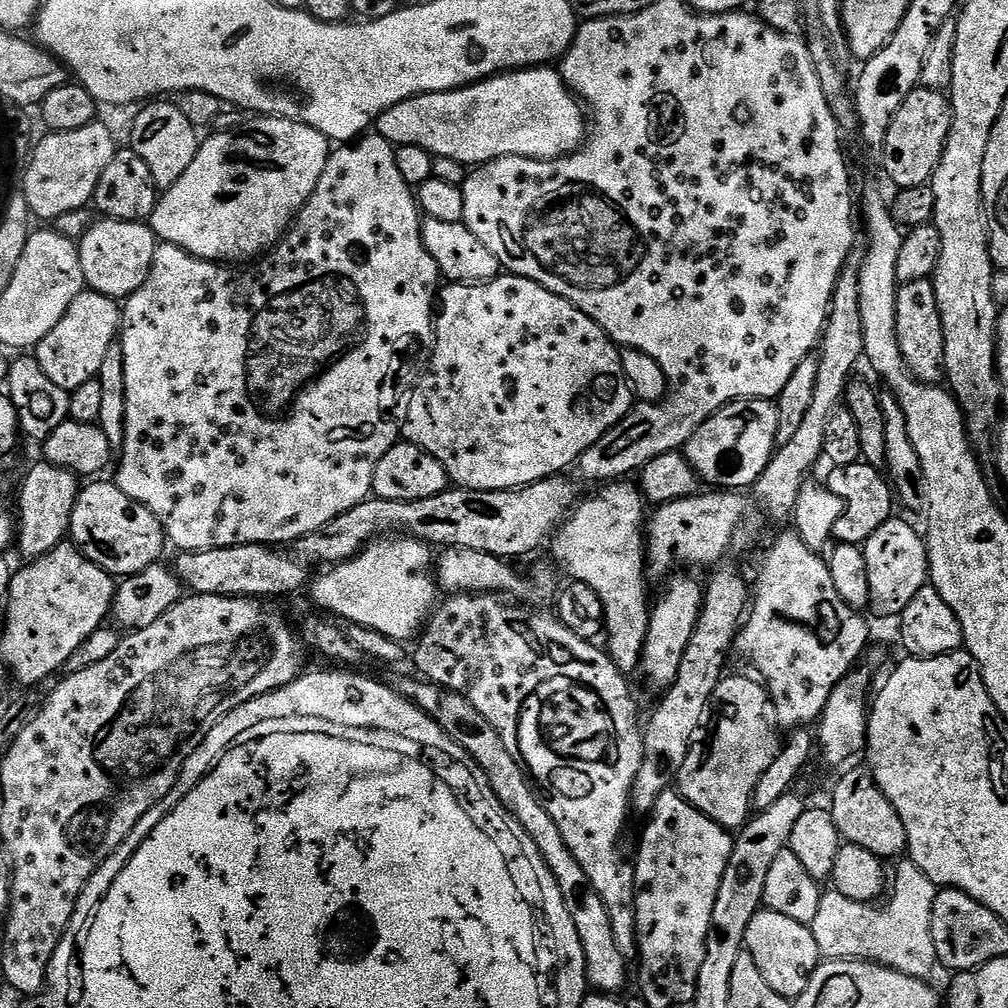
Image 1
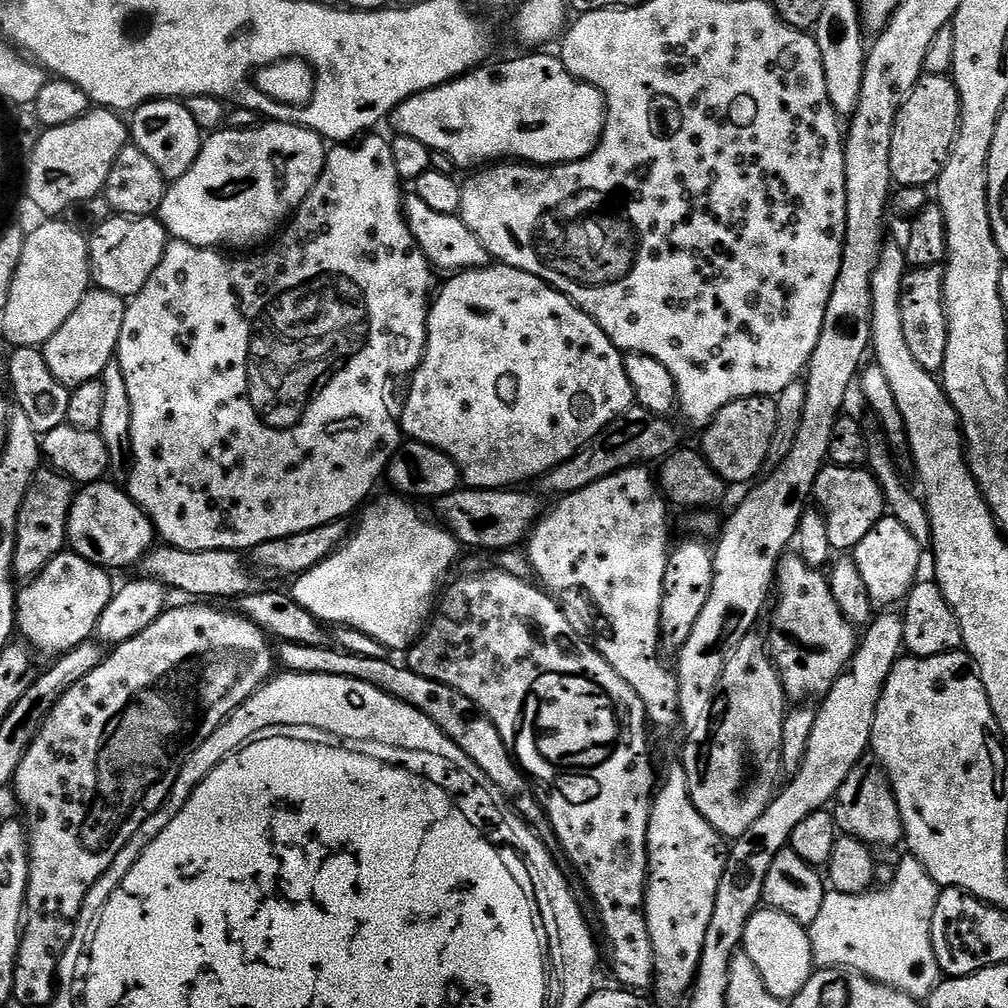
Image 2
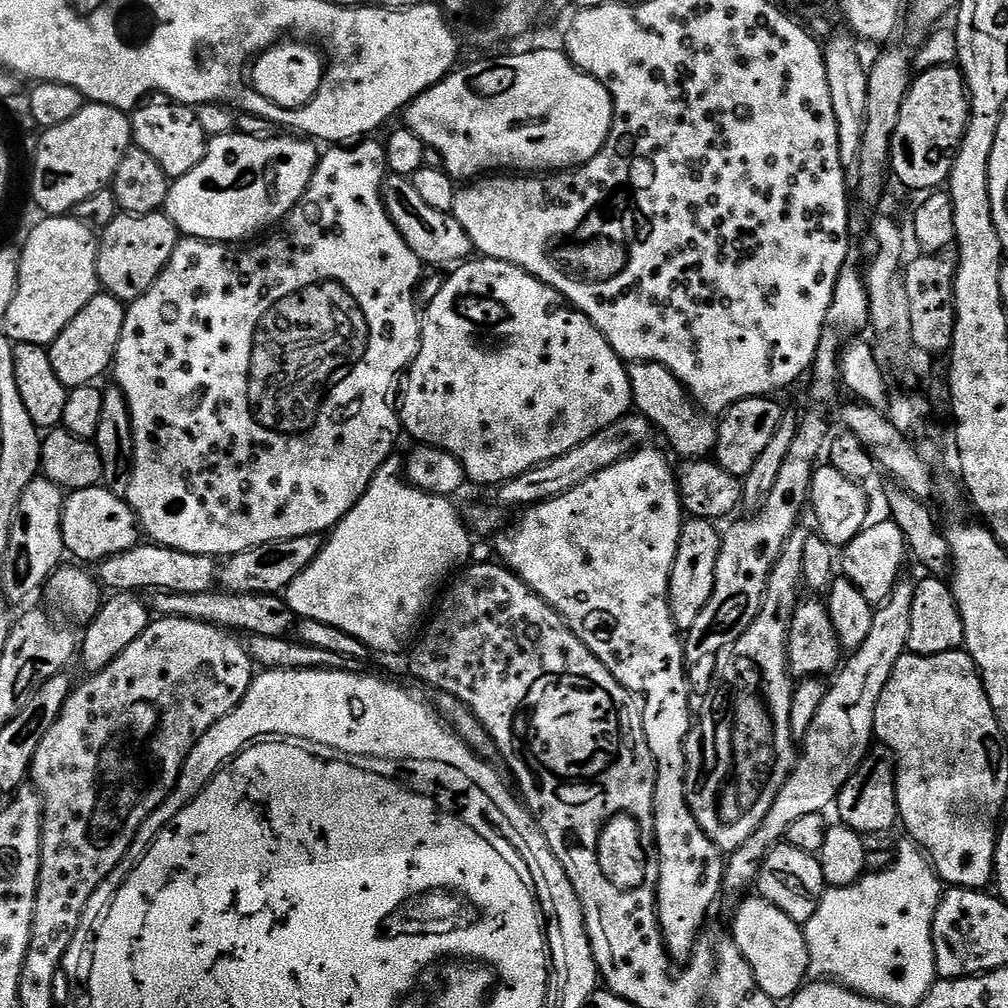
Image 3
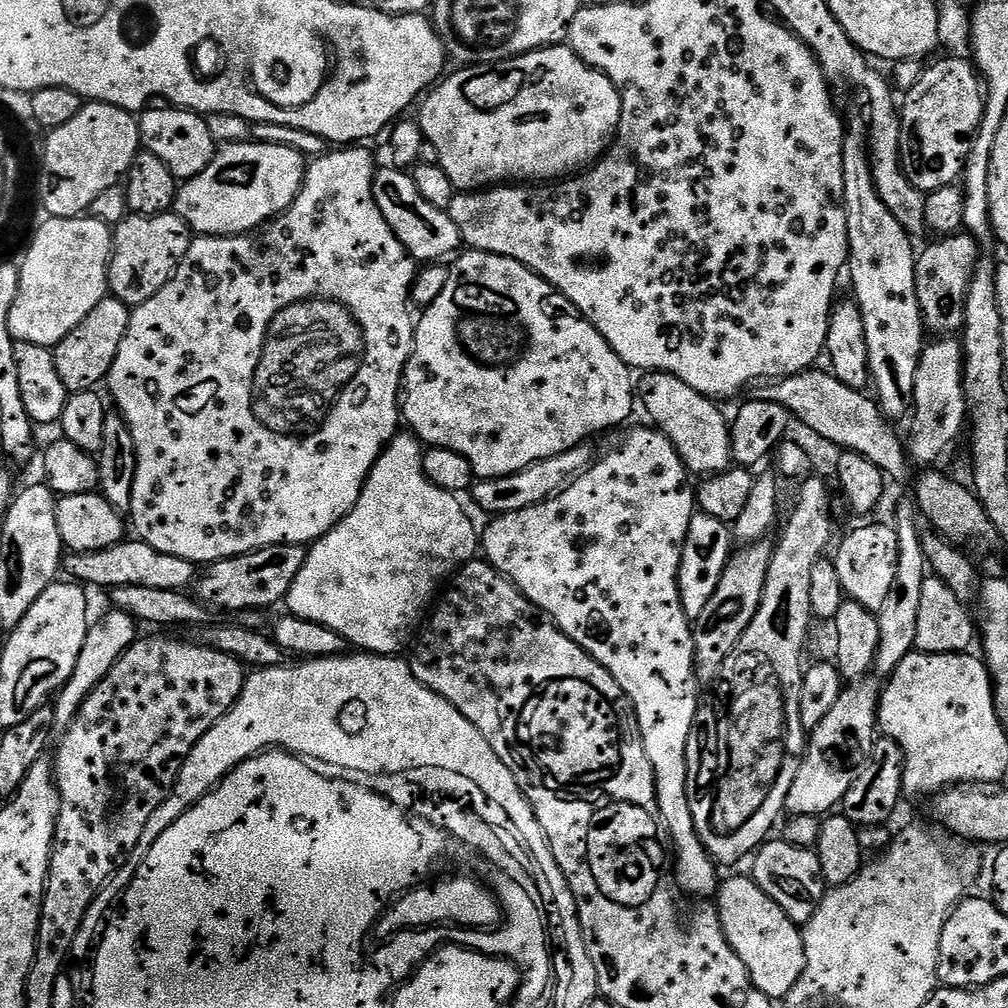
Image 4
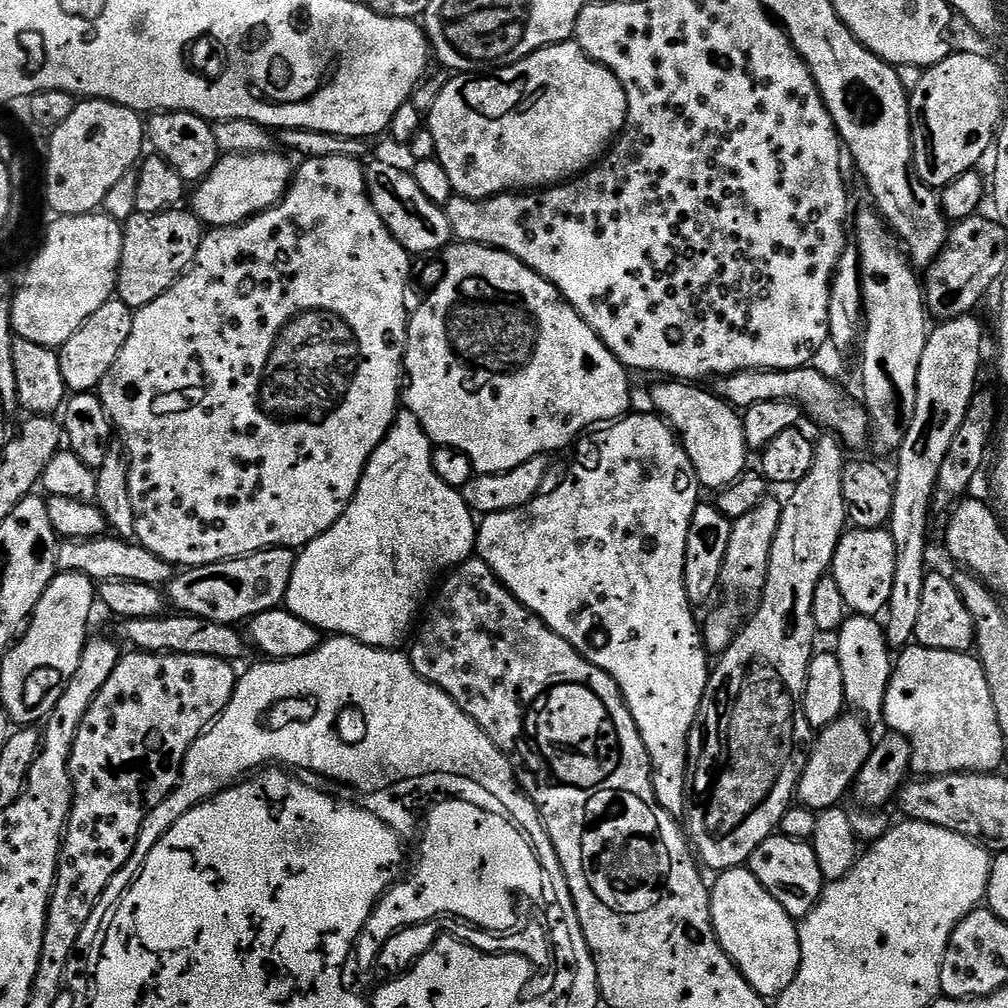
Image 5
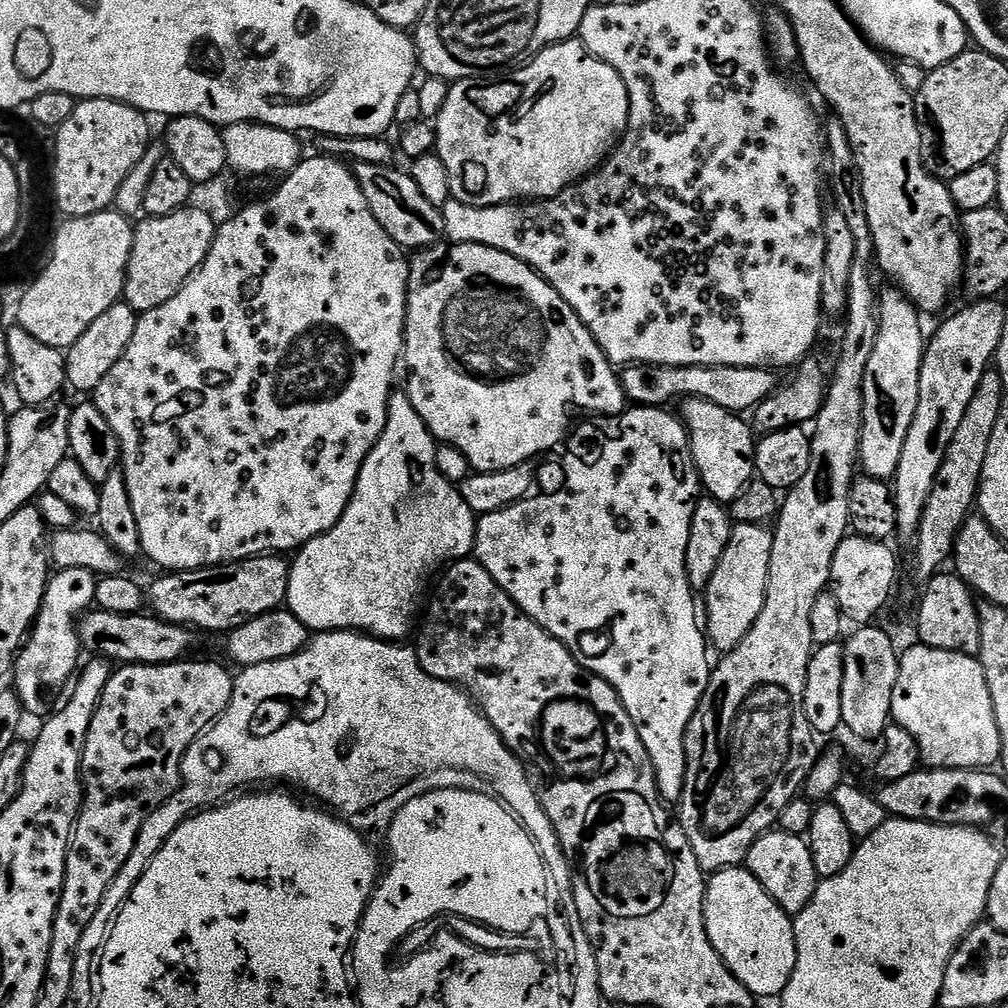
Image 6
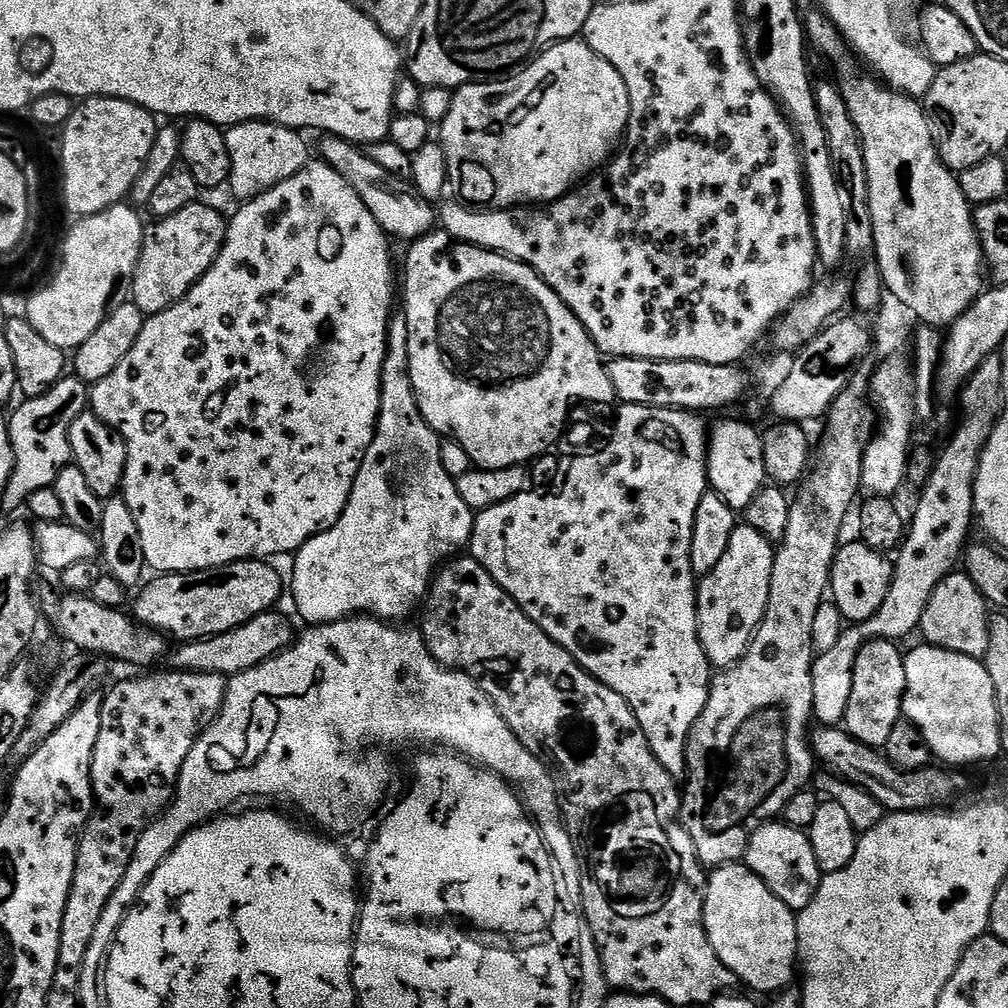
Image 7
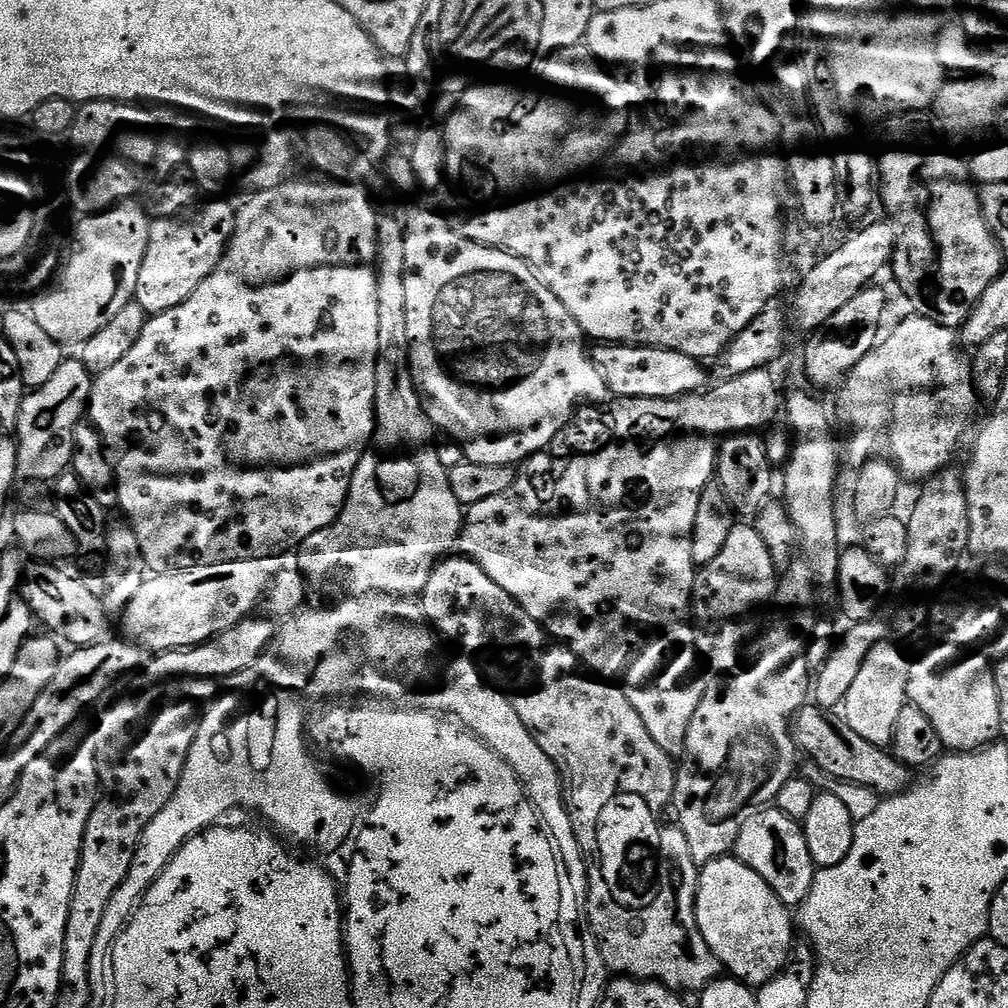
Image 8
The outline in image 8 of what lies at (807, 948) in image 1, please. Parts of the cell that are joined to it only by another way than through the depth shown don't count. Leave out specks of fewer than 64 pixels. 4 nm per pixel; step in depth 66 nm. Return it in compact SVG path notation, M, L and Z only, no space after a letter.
M729 854L719 860L709 860L698 872L696 885L696 925L711 950L712 955L728 968L733 977L741 984L759 986L770 982L789 963L792 952L792 928L794 932L794 916L782 901L750 870L743 862Z

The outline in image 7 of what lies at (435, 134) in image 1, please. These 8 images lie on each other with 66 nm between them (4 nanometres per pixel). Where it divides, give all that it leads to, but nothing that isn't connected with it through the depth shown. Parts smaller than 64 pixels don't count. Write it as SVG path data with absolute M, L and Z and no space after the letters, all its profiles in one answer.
M575 38L562 40L545 48L531 62L525 63L515 74L507 78L497 78L484 83L462 85L452 92L450 110L446 114L443 124L439 125L438 143L444 148L446 162L448 163L448 183L451 191L464 204L476 210L499 210L502 208L518 208L521 206L539 206L551 204L554 200L560 200L567 192L571 192L581 182L587 181L597 170L603 169L610 157L617 151L622 137L628 131L628 91L626 82L622 82L622 74L606 62L587 42Z

